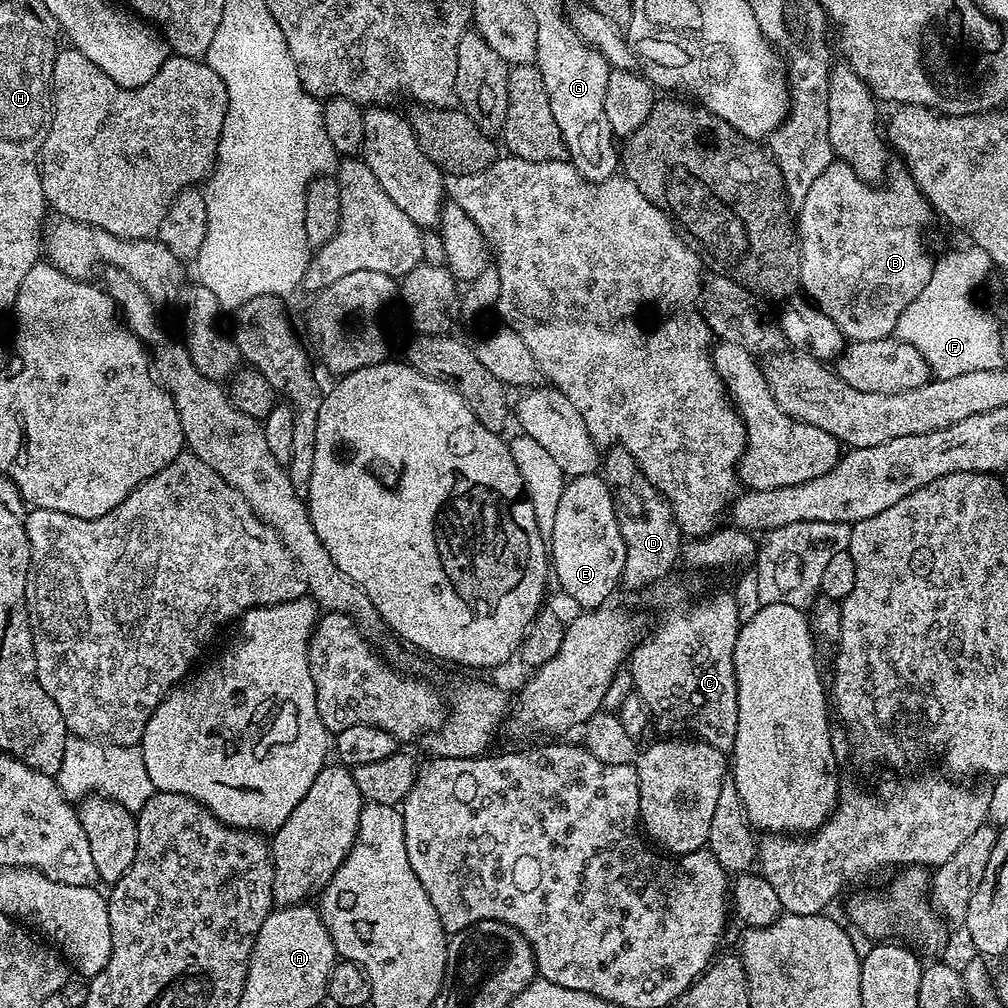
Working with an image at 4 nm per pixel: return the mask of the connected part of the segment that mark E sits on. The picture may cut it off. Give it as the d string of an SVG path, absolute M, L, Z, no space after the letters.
M603 475L574 476L565 483L558 511L554 518L554 530L550 541L550 568L560 588L584 610L607 605L615 588L621 587L622 566L626 566L626 542L622 542L622 530L618 530L618 518L614 514L614 502Z

